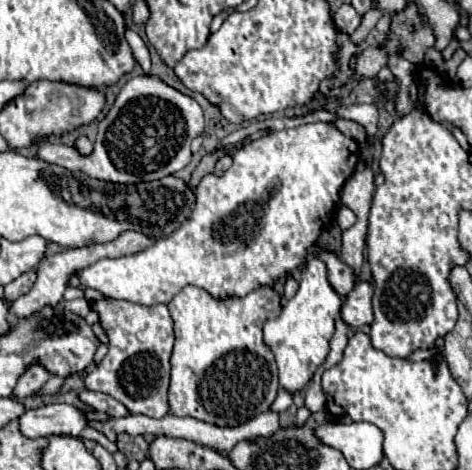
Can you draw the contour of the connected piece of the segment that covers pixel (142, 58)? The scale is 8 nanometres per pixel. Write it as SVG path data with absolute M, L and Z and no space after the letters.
M126 28L125 38L131 46L135 60L142 67L144 73L149 75L151 71L151 57L144 41L136 32L129 28Z

